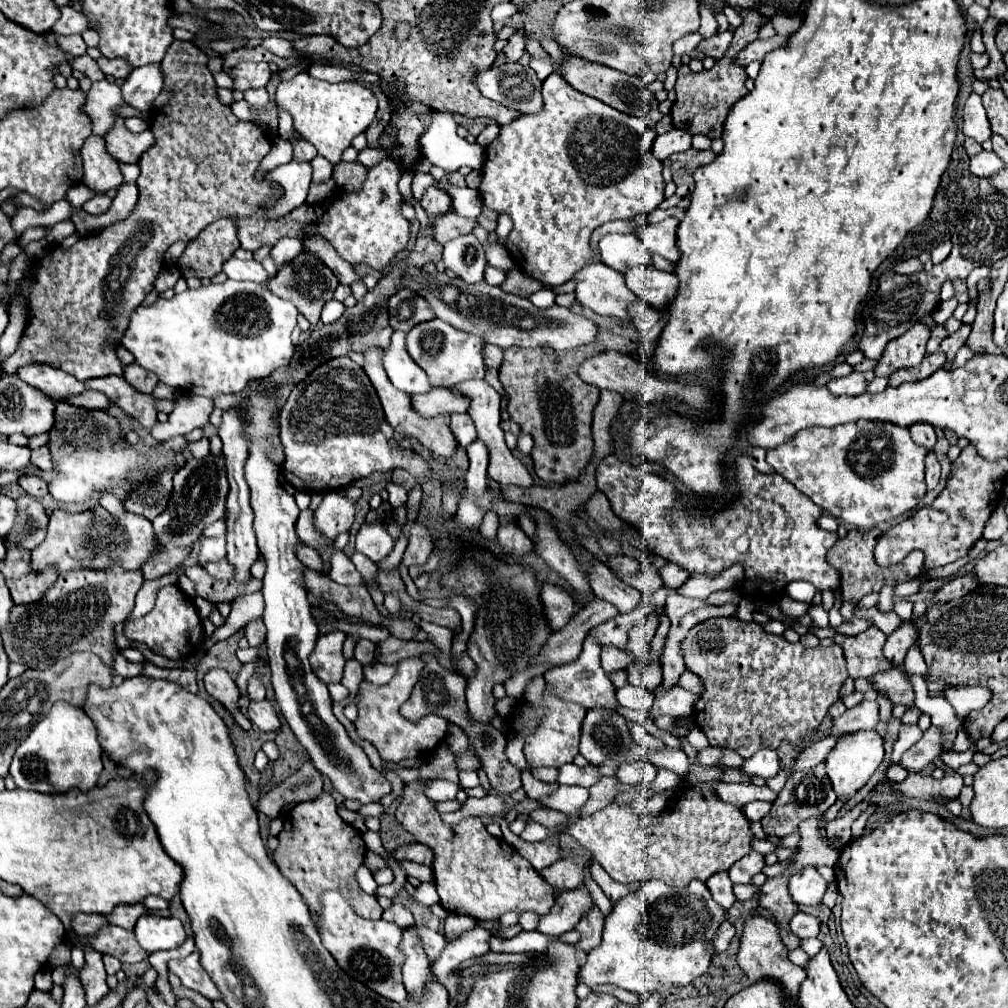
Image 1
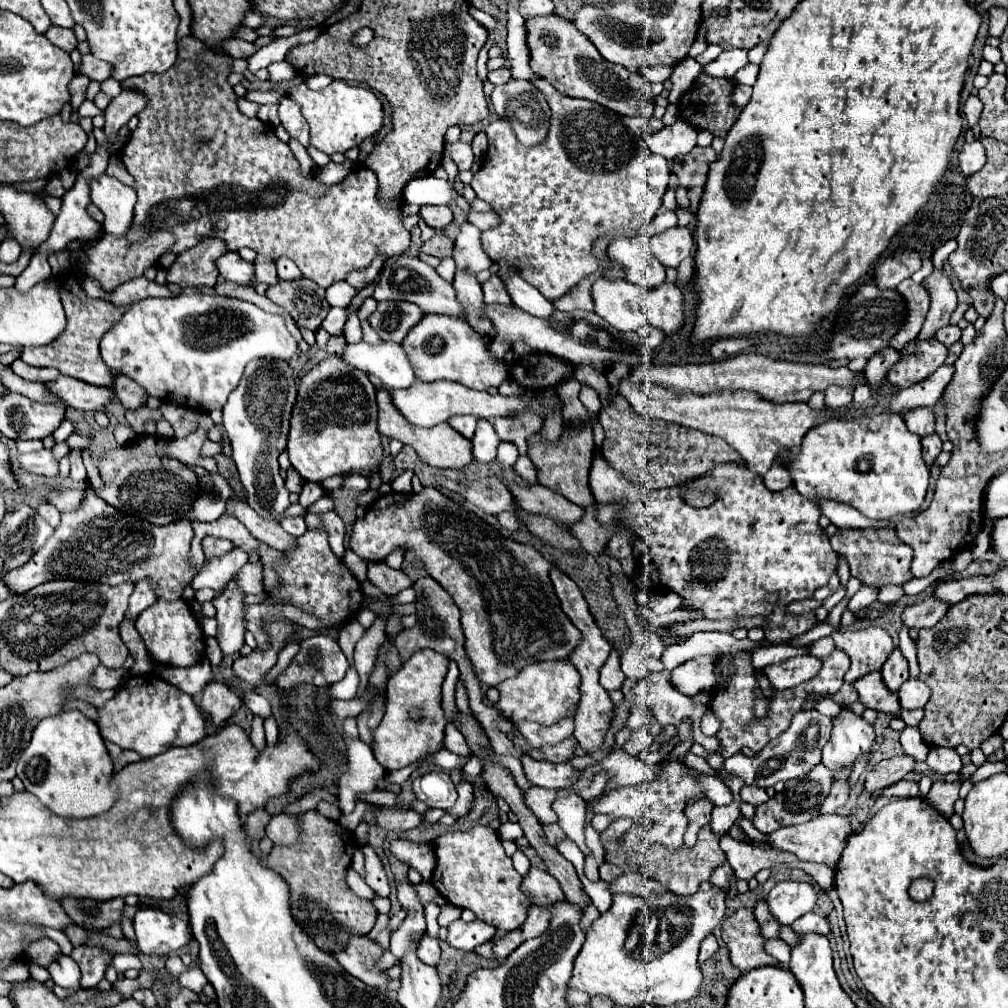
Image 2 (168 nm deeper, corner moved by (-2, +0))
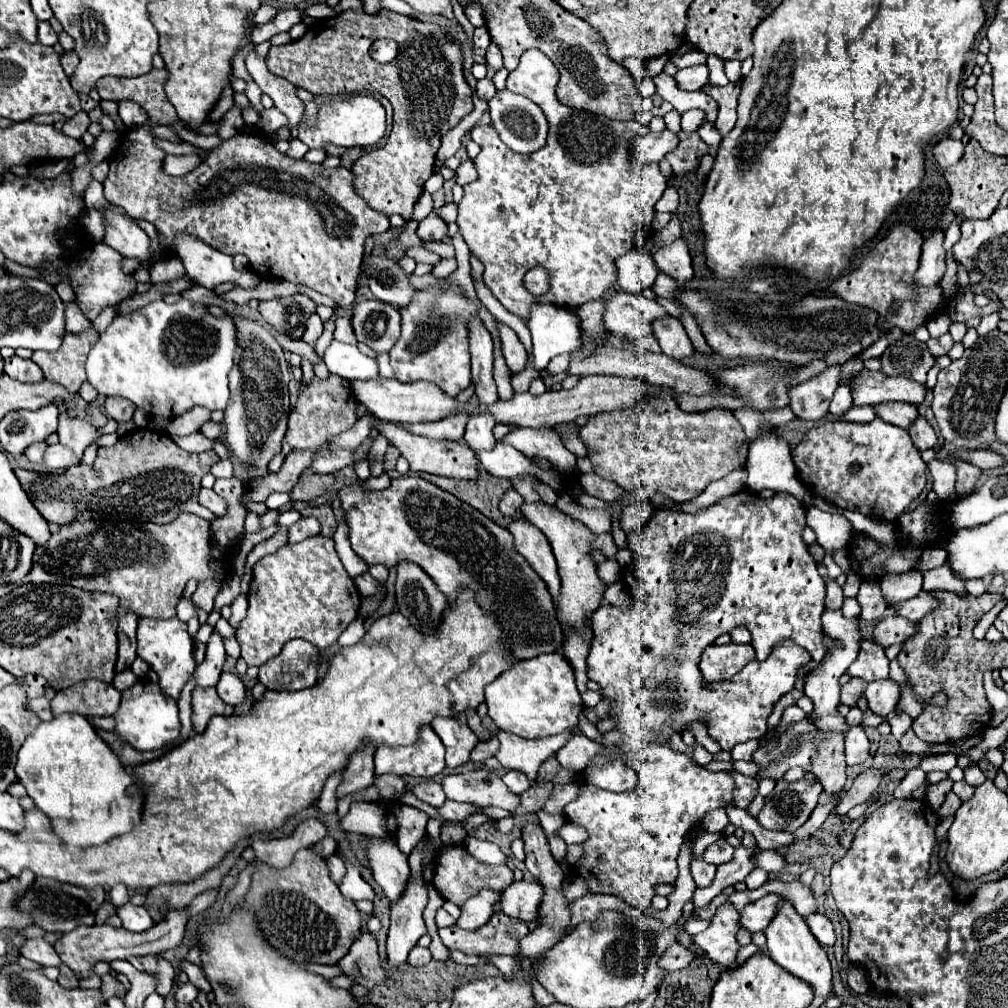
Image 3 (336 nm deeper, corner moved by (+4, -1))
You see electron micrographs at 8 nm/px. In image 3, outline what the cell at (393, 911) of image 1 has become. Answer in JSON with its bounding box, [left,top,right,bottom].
[339,930,385,988]

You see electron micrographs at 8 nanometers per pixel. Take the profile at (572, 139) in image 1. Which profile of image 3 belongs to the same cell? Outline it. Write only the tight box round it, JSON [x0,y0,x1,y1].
[457,50,667,320]

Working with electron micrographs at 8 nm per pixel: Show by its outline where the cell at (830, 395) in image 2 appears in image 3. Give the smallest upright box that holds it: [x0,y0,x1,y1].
[789,372,839,420]

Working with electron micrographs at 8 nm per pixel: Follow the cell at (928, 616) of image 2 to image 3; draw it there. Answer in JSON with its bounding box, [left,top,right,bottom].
[873,616,917,648]

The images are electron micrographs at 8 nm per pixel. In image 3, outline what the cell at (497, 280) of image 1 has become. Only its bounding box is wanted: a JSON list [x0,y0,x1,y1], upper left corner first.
[433,258,457,278]

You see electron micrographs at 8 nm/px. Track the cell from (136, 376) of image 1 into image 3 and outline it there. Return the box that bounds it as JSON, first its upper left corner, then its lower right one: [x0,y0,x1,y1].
[105,396,135,422]

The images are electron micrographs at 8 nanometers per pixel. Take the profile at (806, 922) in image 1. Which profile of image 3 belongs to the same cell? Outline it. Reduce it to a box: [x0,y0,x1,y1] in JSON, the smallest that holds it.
[805,914,835,946]

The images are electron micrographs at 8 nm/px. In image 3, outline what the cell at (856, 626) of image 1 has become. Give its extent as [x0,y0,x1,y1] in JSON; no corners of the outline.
[857,578,887,622]

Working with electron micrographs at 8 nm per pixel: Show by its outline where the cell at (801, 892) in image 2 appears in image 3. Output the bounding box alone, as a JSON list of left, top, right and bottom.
[741,894,781,932]

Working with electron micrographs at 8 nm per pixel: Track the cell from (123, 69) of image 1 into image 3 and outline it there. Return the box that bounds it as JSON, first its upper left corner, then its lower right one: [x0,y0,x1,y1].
[61,52,79,78]

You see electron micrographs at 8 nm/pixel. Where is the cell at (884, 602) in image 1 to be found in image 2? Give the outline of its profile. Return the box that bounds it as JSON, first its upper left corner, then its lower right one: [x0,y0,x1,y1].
[903,577,933,595]

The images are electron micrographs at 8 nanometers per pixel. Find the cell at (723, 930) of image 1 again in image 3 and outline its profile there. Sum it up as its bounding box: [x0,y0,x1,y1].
[661,944,695,970]

